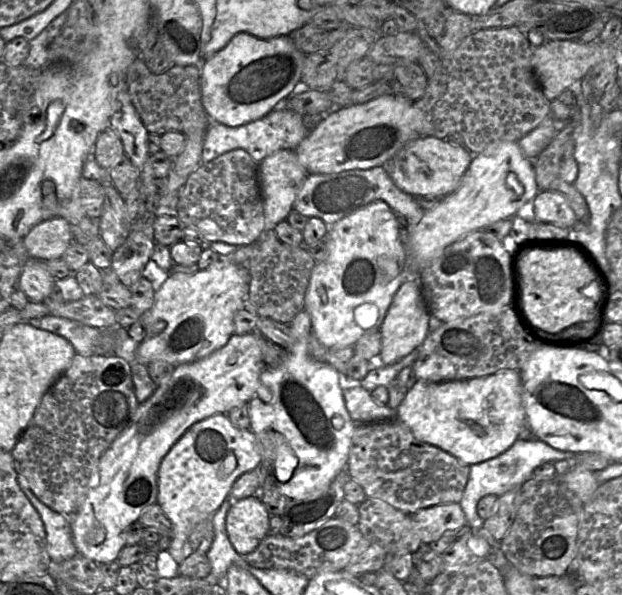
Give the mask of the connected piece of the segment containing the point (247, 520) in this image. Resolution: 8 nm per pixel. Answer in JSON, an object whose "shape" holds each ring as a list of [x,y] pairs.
{"shape":[[[257,496],[232,501],[226,516],[226,531],[240,555],[254,551],[270,533],[270,517]]]}

